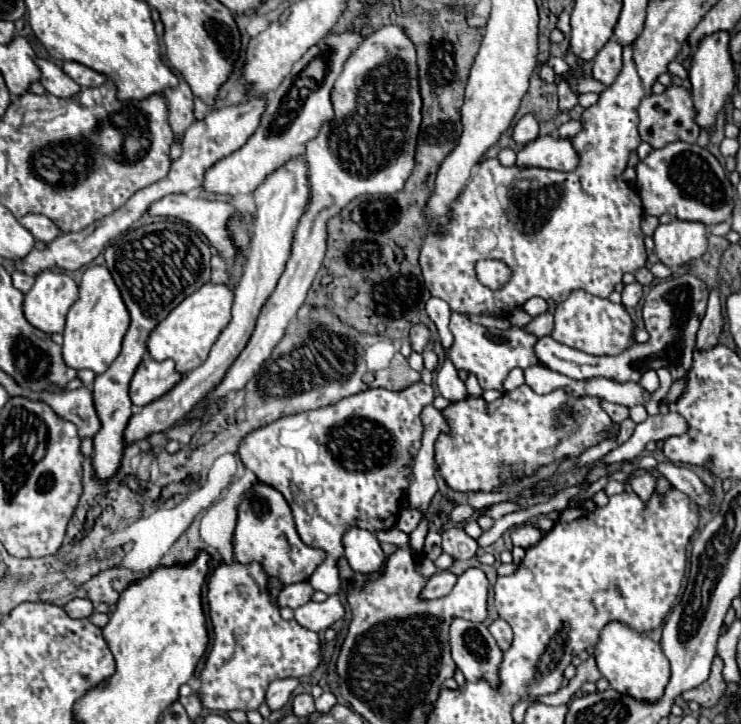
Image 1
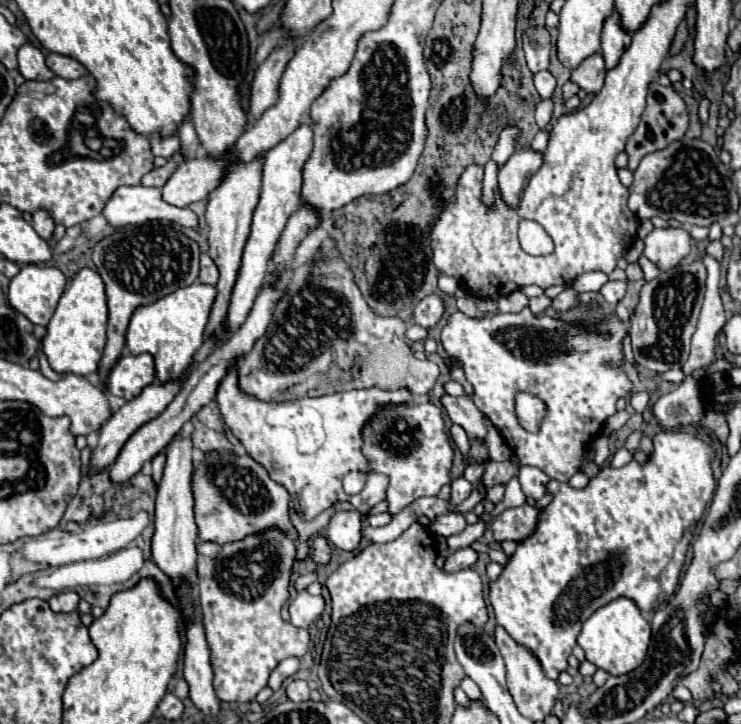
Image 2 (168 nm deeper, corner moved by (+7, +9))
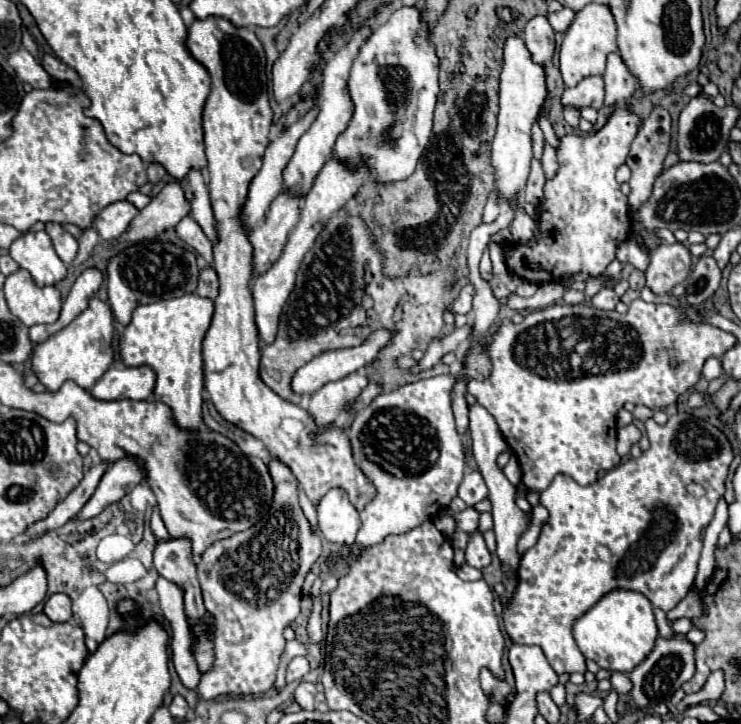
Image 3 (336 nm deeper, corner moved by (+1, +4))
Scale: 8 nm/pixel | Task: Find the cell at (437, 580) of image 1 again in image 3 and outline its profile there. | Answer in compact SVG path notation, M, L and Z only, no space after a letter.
M480 531L470 533L468 547L466 547L466 563L476 569L490 565L490 551L486 549L486 543L484 543L484 537Z

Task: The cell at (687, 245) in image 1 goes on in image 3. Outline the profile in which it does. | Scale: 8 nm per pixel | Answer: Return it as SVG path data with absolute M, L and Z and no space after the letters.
M662 243L650 253L650 265L646 269L646 285L656 295L670 295L672 289L682 283L692 269L690 251L686 245Z

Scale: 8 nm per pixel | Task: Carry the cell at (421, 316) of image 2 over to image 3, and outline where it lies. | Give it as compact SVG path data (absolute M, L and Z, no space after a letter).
M468 283L468 285L460 291L458 299L454 301L454 305L452 305L452 313L468 315L468 313L470 313L470 309L472 309L472 297L474 297L474 285L472 285L472 283Z

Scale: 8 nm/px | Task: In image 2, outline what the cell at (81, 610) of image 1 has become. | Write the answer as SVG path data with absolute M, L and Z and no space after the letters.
M60 592L48 600L54 612L76 612L80 596L76 592Z

